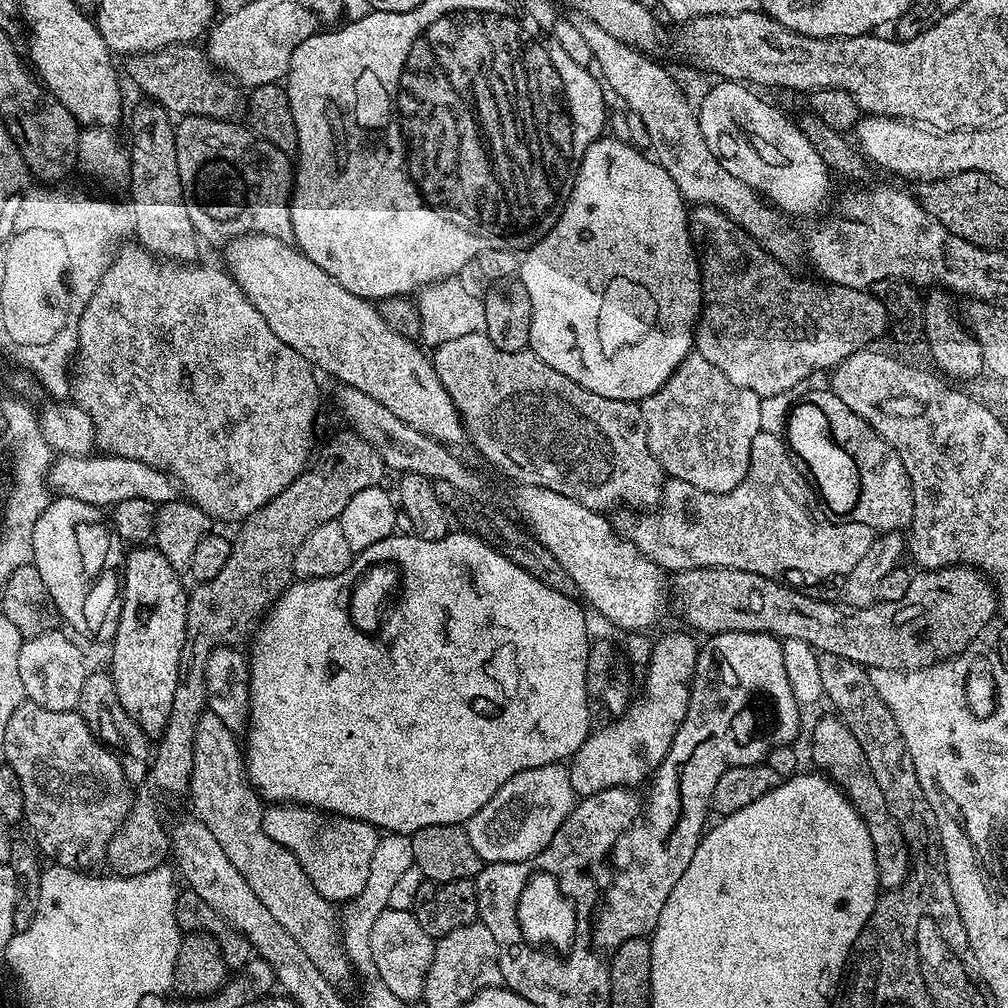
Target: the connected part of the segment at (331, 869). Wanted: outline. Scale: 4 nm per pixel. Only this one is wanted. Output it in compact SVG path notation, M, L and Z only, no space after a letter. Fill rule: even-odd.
M272 802L262 814L262 830L266 830L266 834L278 842L278 846L286 846L286 850L290 850L298 862L302 862L302 870L306 870L322 898L347 902L362 894L366 878L370 878L370 861L380 841L374 825L339 816L336 812L307 808L304 804Z

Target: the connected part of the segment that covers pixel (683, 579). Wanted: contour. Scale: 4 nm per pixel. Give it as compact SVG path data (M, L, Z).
M691 568L675 573L670 580L670 600L689 624L689 629L708 636L720 632L768 632L777 638L802 638L820 654L834 654L838 658L850 658L850 662L863 664L865 668L902 670L913 672L934 665L941 656L950 658L969 651L972 639L987 626L998 612L996 586L979 568L929 568L915 573L906 589L906 595L898 602L881 600L865 608L845 610L839 603L822 601L807 591L799 592L779 579L746 570L733 568Z

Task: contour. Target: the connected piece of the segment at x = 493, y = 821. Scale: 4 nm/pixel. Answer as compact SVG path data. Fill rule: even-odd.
M563 763L522 770L503 784L478 814L468 819L466 827L470 843L474 850L478 850L484 864L535 861L537 854L552 841L562 822L566 822L577 800L576 791L570 784L570 774Z

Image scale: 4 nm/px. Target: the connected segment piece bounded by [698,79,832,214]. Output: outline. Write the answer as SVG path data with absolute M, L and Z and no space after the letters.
M738 80L716 82L700 104L698 100L702 138L706 138L706 146L714 150L725 170L746 182L781 213L810 214L825 202L832 174L799 123L787 120L756 92Z

